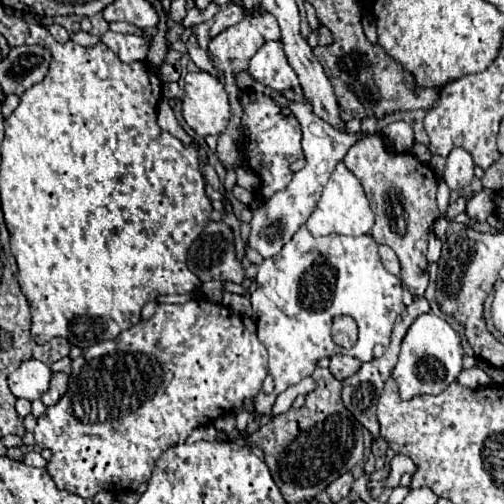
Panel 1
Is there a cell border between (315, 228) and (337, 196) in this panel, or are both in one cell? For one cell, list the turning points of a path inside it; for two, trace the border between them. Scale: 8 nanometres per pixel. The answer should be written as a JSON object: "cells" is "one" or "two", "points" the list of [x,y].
{"cells":"one","points":[[320,217]]}

